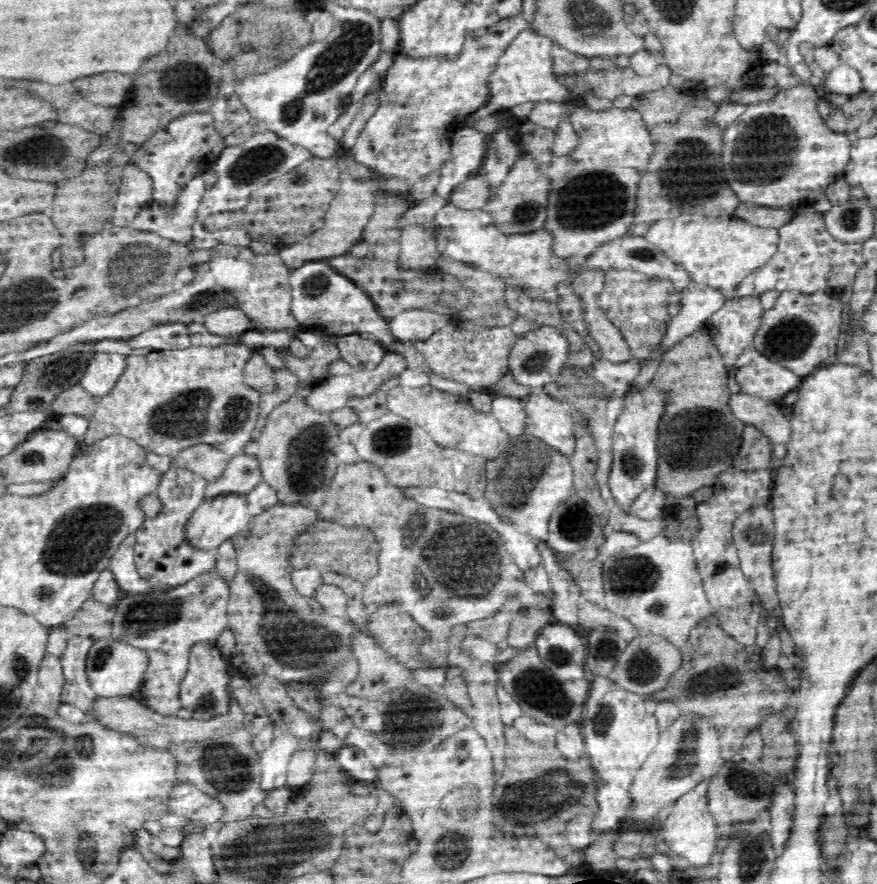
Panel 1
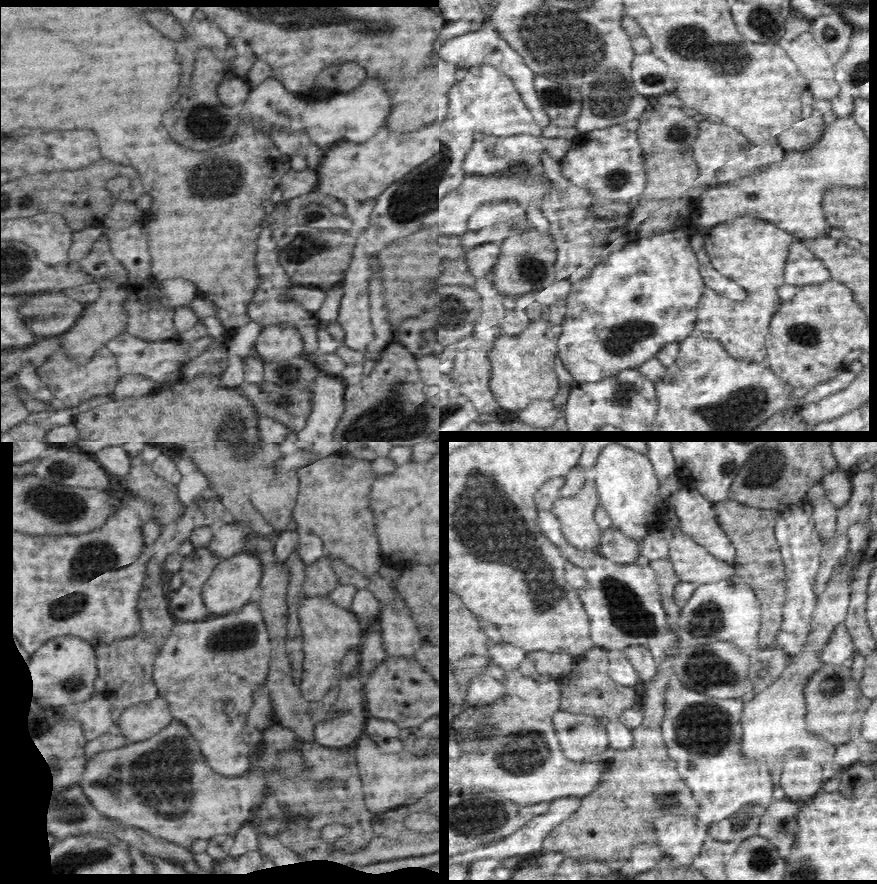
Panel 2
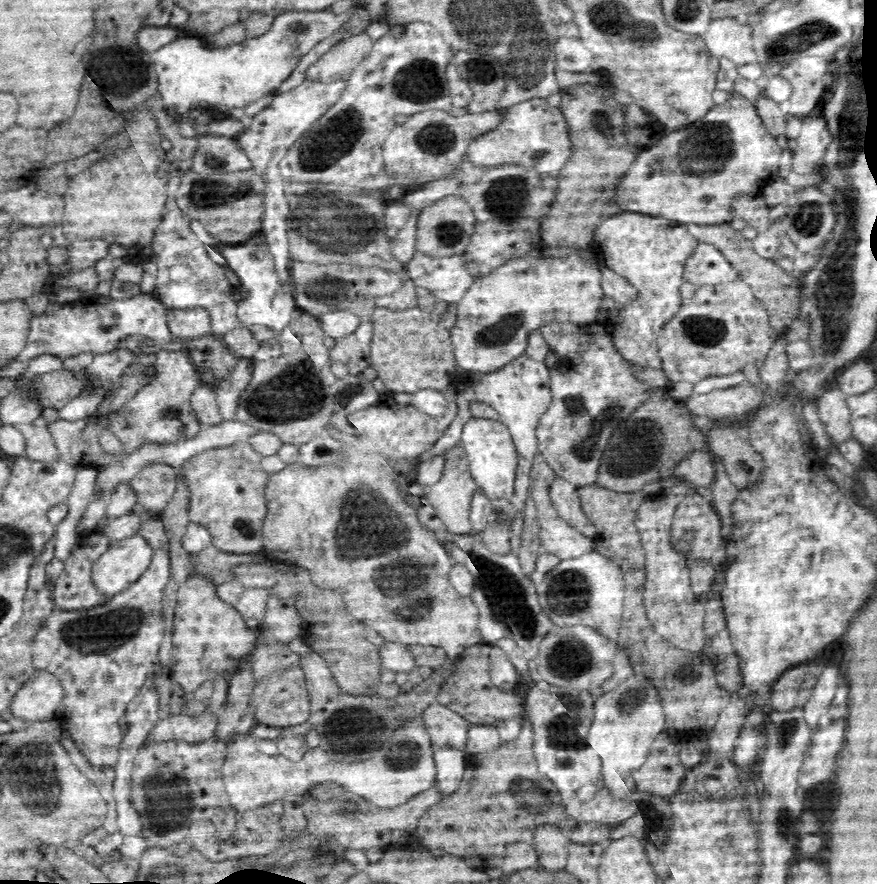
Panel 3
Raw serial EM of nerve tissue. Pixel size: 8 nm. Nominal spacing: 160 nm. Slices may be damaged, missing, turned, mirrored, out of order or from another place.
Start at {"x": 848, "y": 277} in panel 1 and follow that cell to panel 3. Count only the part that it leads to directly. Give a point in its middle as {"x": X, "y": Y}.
{"x": 707, "y": 266}

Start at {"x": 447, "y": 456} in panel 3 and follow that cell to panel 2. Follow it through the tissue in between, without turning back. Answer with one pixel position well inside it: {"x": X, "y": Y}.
{"x": 576, "y": 515}

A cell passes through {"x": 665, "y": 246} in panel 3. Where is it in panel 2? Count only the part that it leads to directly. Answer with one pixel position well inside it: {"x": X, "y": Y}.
{"x": 753, "y": 252}

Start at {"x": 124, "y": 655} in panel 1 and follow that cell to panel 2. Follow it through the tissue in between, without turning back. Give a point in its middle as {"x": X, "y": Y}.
{"x": 138, "y": 724}

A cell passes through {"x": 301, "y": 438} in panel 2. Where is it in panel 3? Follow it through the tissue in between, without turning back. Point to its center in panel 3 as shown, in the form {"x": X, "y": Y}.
{"x": 229, "y": 392}

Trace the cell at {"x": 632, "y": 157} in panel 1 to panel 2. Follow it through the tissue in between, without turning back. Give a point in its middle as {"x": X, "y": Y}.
{"x": 611, "y": 161}

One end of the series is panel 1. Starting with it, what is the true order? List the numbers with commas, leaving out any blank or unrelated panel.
1, 3, 2

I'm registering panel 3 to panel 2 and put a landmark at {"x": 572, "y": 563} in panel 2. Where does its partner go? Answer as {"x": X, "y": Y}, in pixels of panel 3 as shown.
{"x": 451, "y": 557}

